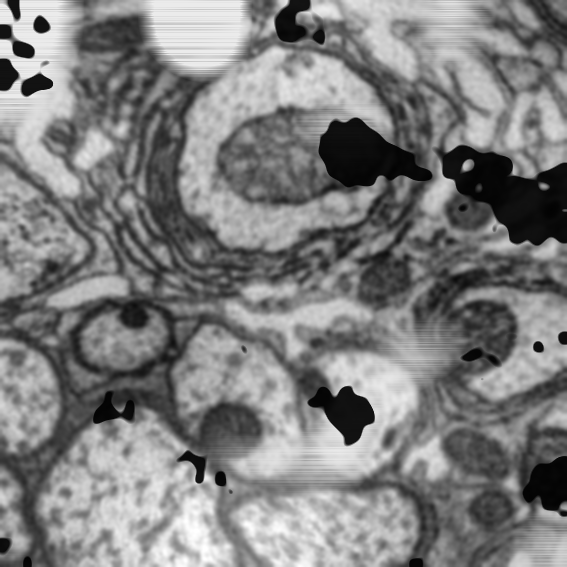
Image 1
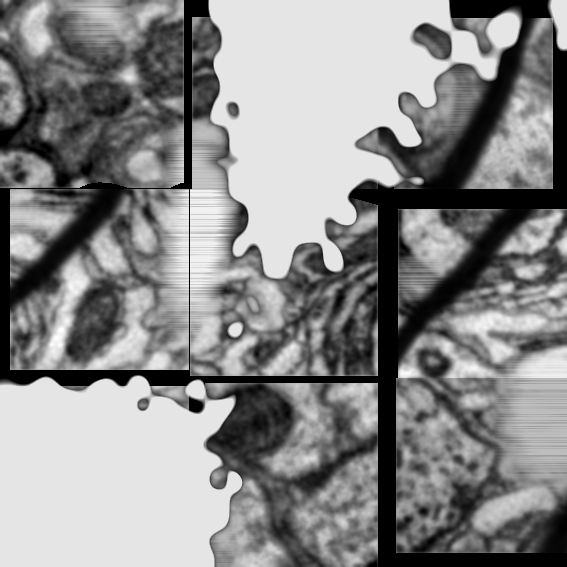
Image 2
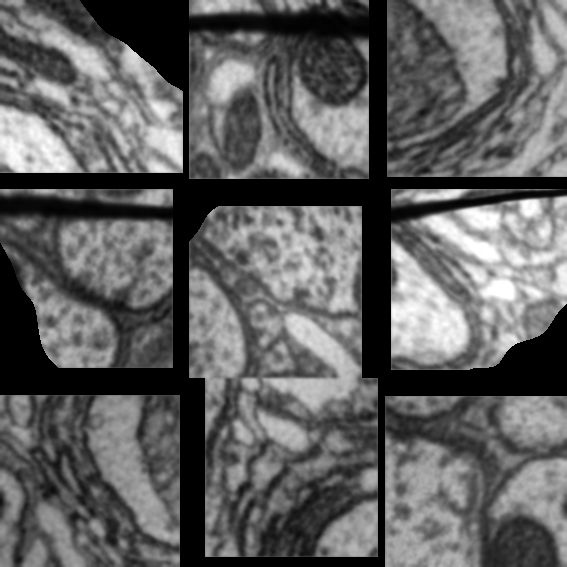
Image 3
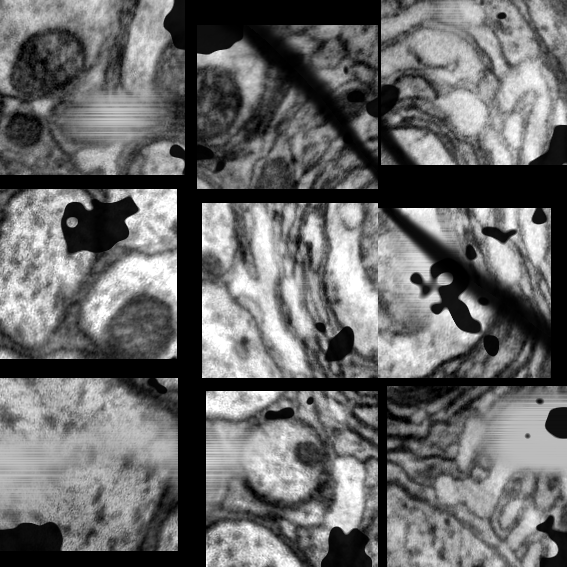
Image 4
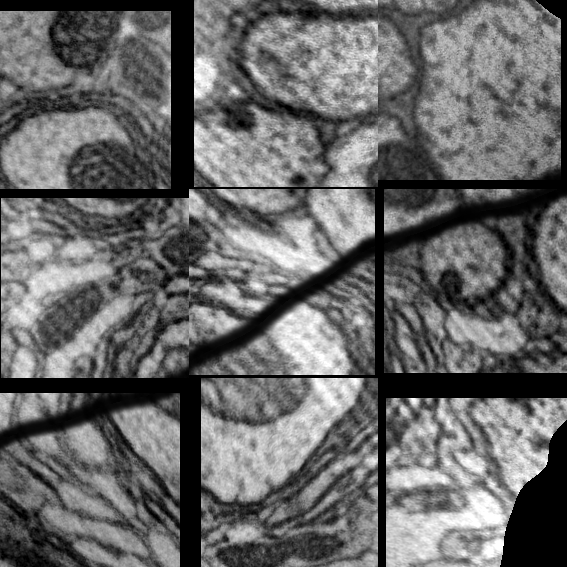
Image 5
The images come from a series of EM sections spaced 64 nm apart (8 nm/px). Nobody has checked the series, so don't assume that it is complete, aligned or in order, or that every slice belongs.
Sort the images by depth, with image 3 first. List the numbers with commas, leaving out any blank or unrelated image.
3, 2, 5, 4, 1

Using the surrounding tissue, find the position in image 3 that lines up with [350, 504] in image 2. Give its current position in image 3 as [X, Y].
[117, 228]

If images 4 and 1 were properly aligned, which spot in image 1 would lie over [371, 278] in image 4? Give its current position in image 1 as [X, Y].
[276, 200]

